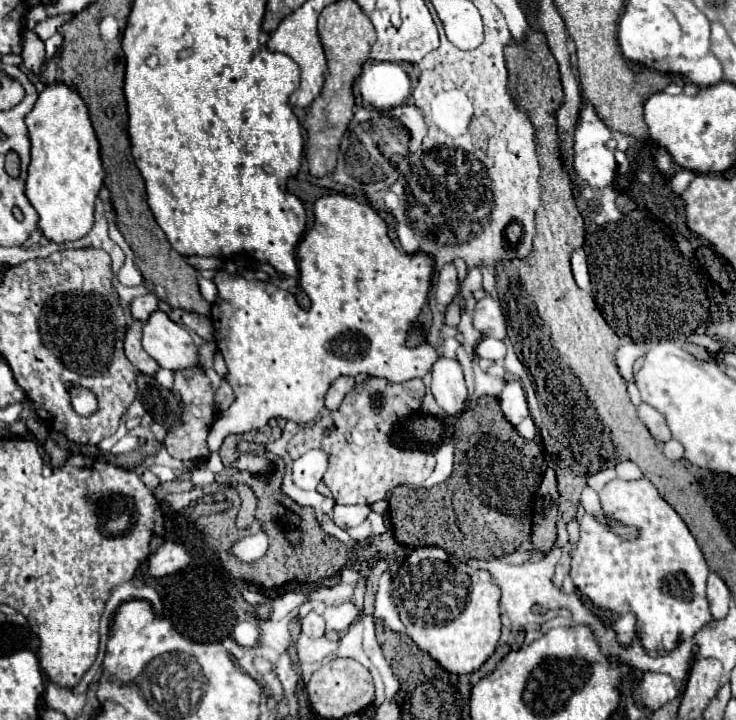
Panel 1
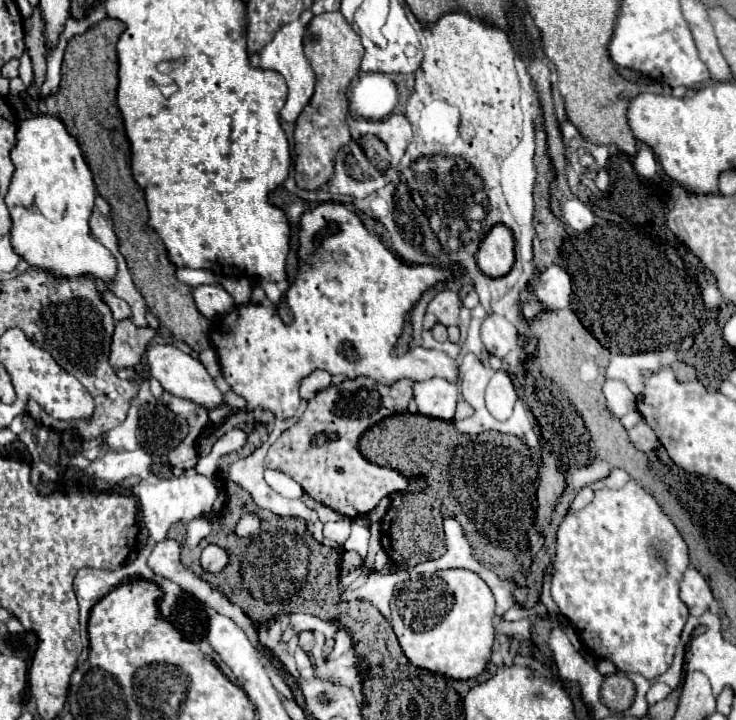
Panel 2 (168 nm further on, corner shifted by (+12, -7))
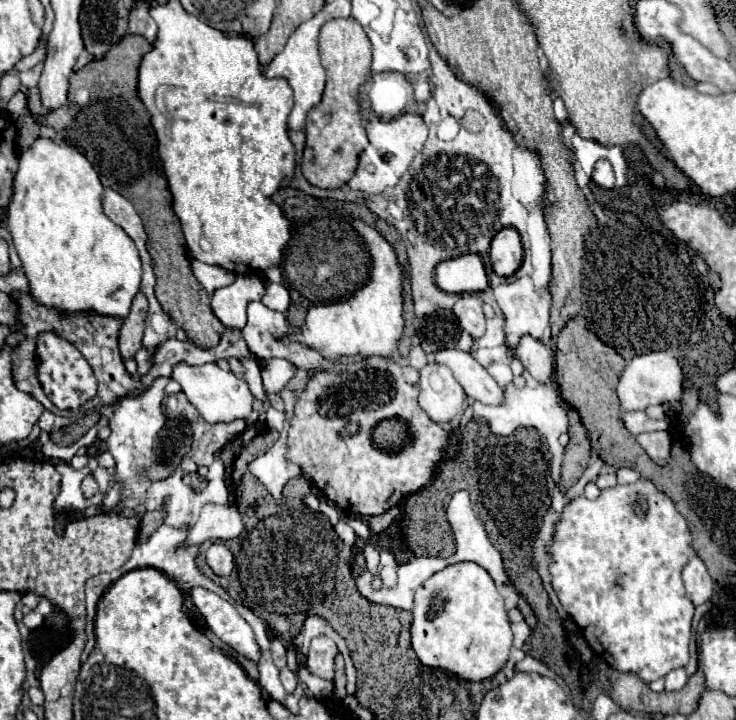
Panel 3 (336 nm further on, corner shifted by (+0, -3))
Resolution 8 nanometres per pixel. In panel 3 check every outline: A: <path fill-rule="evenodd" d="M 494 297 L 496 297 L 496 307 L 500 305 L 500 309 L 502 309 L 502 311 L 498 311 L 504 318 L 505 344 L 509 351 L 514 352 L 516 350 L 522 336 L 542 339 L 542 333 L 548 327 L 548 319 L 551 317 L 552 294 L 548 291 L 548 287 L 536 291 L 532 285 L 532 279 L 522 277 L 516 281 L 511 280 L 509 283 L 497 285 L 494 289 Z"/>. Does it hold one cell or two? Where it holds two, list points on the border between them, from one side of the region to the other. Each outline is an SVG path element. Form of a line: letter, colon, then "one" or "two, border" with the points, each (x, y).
A: one

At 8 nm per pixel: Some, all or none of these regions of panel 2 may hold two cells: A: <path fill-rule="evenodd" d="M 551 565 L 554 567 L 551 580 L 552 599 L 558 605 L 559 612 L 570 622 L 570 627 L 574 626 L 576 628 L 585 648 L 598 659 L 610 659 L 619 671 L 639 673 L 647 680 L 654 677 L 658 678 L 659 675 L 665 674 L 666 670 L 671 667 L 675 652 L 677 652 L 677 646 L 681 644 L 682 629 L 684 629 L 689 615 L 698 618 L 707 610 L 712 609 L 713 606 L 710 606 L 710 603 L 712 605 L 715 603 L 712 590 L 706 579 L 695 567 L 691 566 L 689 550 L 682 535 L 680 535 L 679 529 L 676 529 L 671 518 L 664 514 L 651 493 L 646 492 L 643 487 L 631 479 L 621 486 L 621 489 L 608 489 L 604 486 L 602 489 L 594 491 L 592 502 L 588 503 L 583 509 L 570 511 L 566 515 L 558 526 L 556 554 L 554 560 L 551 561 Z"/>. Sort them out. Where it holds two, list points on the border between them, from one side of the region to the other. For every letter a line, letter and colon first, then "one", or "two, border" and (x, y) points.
A: two, border (690, 566), (683, 573), (679, 584), (679, 596), (687, 607), (689, 614)

